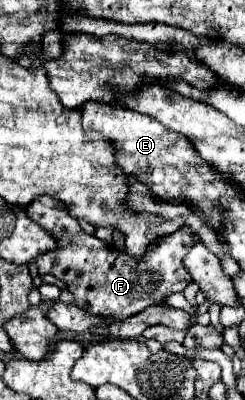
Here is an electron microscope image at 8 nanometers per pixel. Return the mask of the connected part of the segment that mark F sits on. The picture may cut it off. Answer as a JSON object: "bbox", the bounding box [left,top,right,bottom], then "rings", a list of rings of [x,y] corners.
{"bbox":[26,197,198,319],"rings":[[[36,197],[36,201],[28,205],[26,215],[56,239],[56,249],[36,257],[38,271],[62,279],[68,285],[68,291],[74,295],[74,303],[80,309],[86,309],[86,313],[126,319],[144,311],[148,305],[160,305],[162,299],[172,291],[184,291],[192,279],[182,267],[182,257],[198,239],[190,227],[182,227],[168,237],[156,239],[148,247],[146,255],[136,259],[118,251],[116,247],[110,247],[96,235],[86,233],[56,197]]]}

